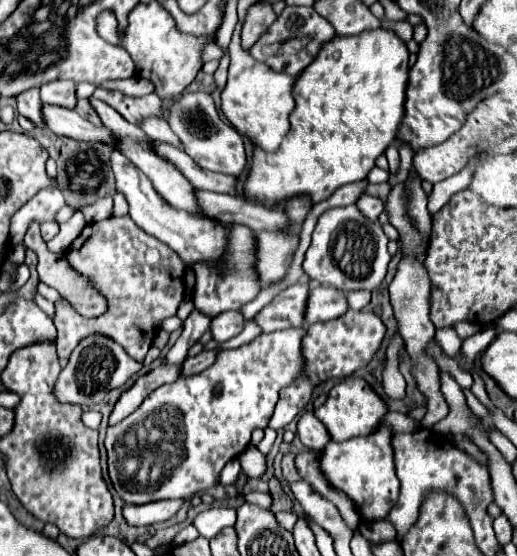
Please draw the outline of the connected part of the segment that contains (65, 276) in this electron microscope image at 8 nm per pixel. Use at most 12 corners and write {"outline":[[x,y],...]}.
{"outline":[[32,222],[24,245],[39,256],[39,280],[85,316],[105,312],[105,298],[51,254]]}

